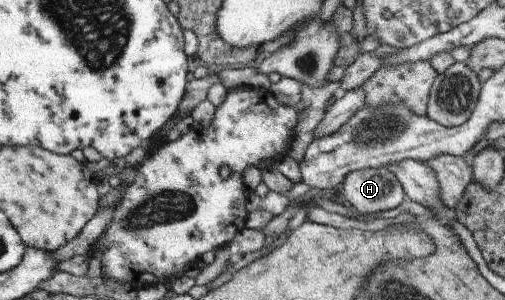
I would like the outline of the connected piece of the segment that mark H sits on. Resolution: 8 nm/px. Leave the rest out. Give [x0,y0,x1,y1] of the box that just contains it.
[338,167,405,214]

